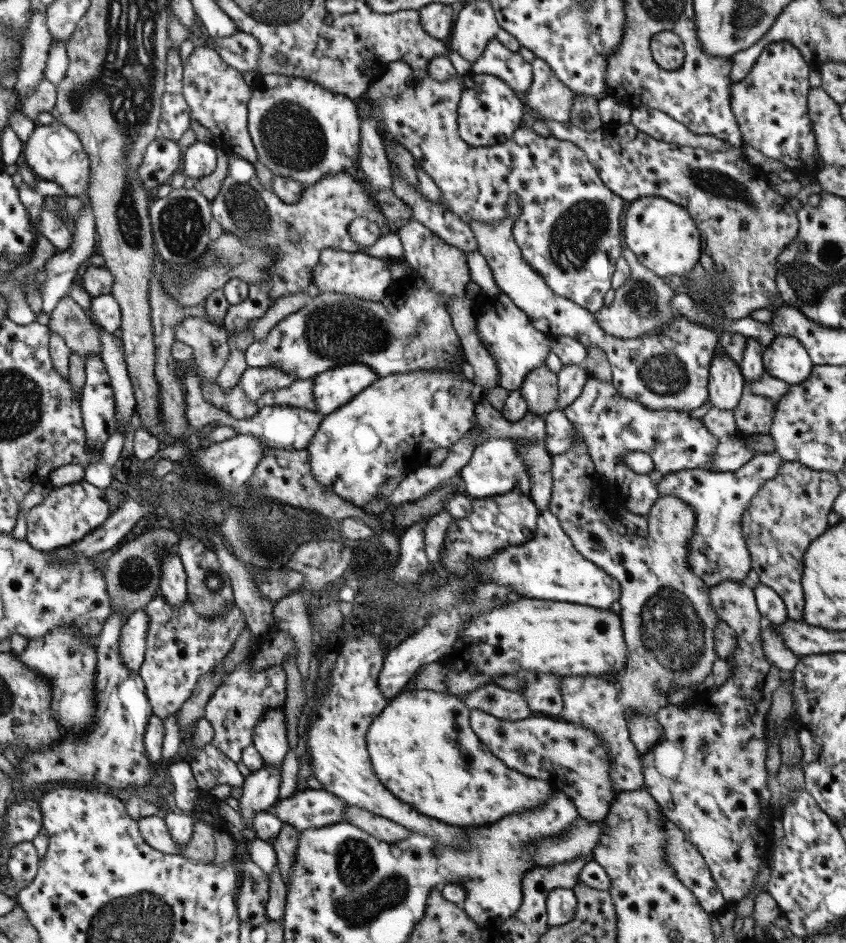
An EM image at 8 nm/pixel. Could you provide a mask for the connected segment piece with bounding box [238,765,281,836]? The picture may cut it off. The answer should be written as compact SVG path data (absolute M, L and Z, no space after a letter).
M264 765L243 777L242 792L238 799L241 808L240 818L245 832L243 836L247 836L249 830L245 826L252 826L251 820L257 810L271 811L277 798L280 778L280 766Z

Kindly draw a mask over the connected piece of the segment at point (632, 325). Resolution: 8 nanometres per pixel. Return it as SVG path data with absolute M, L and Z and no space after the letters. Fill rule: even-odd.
M624 245L621 248L621 257L629 264L628 282L614 290L613 300L609 306L601 306L597 312L593 312L595 322L605 334L617 336L623 340L655 334L667 328L676 316L671 310L669 300L673 298L677 290L672 290L660 276L639 263L635 255Z

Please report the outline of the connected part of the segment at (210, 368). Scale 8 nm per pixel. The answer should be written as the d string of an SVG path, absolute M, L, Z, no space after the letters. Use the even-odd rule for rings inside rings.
M183 317L175 325L174 340L191 348L199 381L215 382L229 355L228 333L223 326L209 324L199 317Z

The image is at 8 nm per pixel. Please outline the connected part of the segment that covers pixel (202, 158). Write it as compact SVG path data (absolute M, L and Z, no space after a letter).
M195 141L182 149L179 171L187 178L211 174L216 166L216 152L210 143Z

